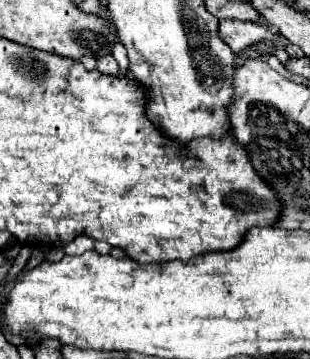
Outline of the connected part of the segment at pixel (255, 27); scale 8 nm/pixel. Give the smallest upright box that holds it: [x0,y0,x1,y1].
[219,19,279,53]

